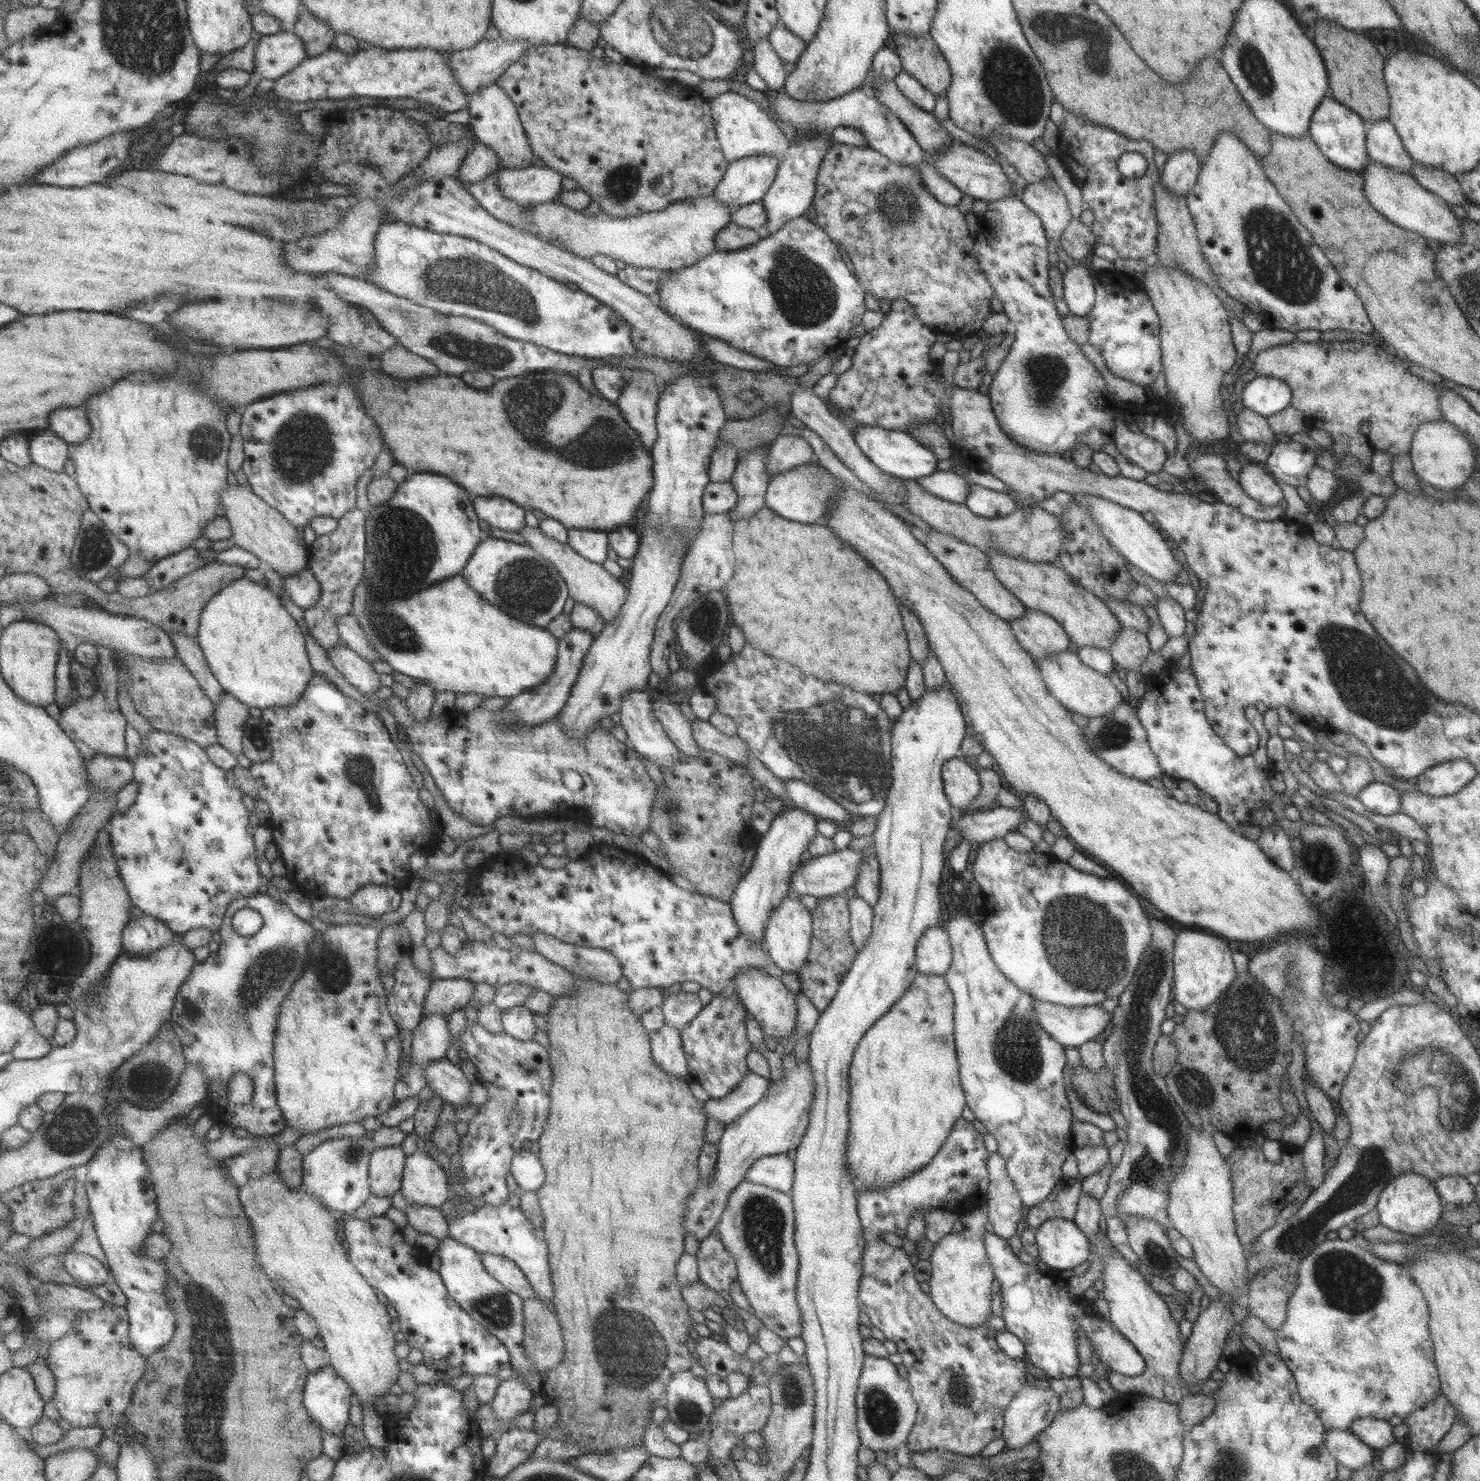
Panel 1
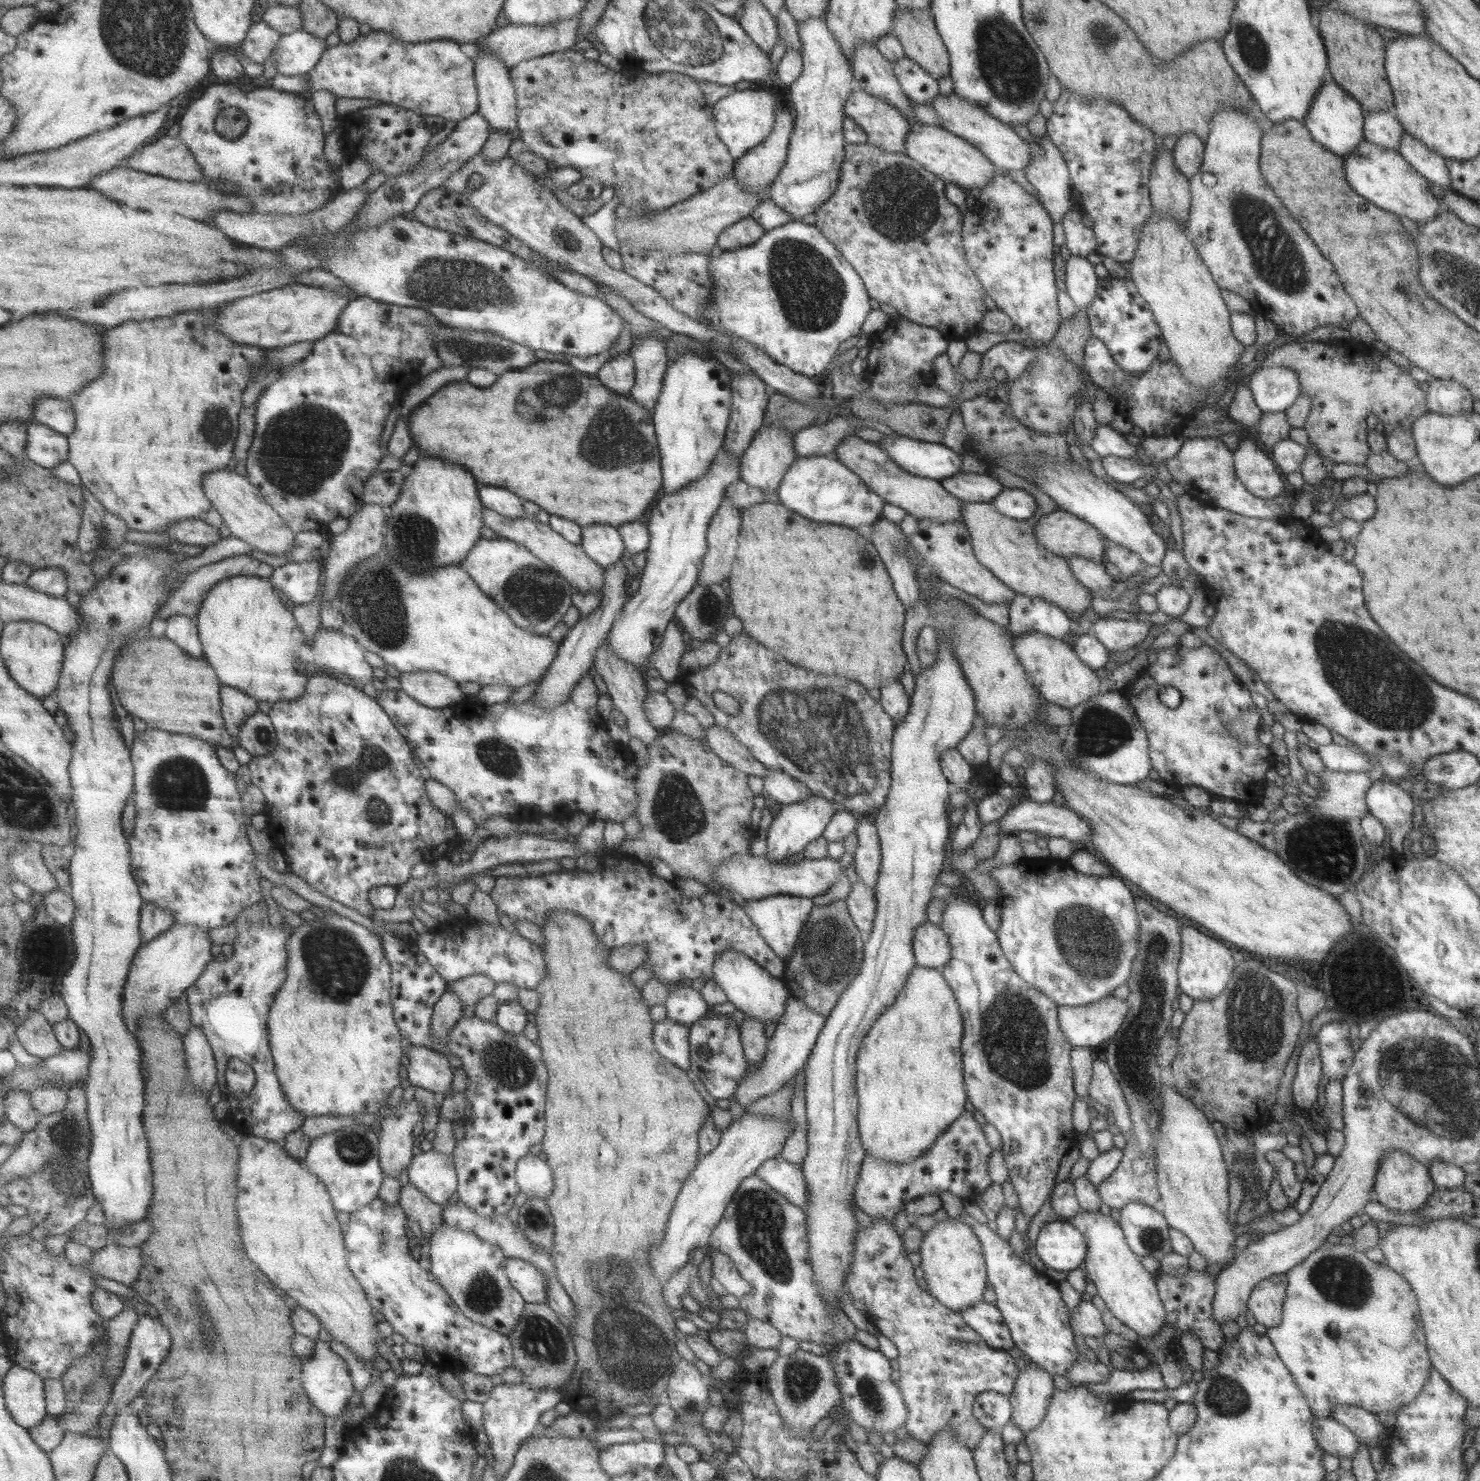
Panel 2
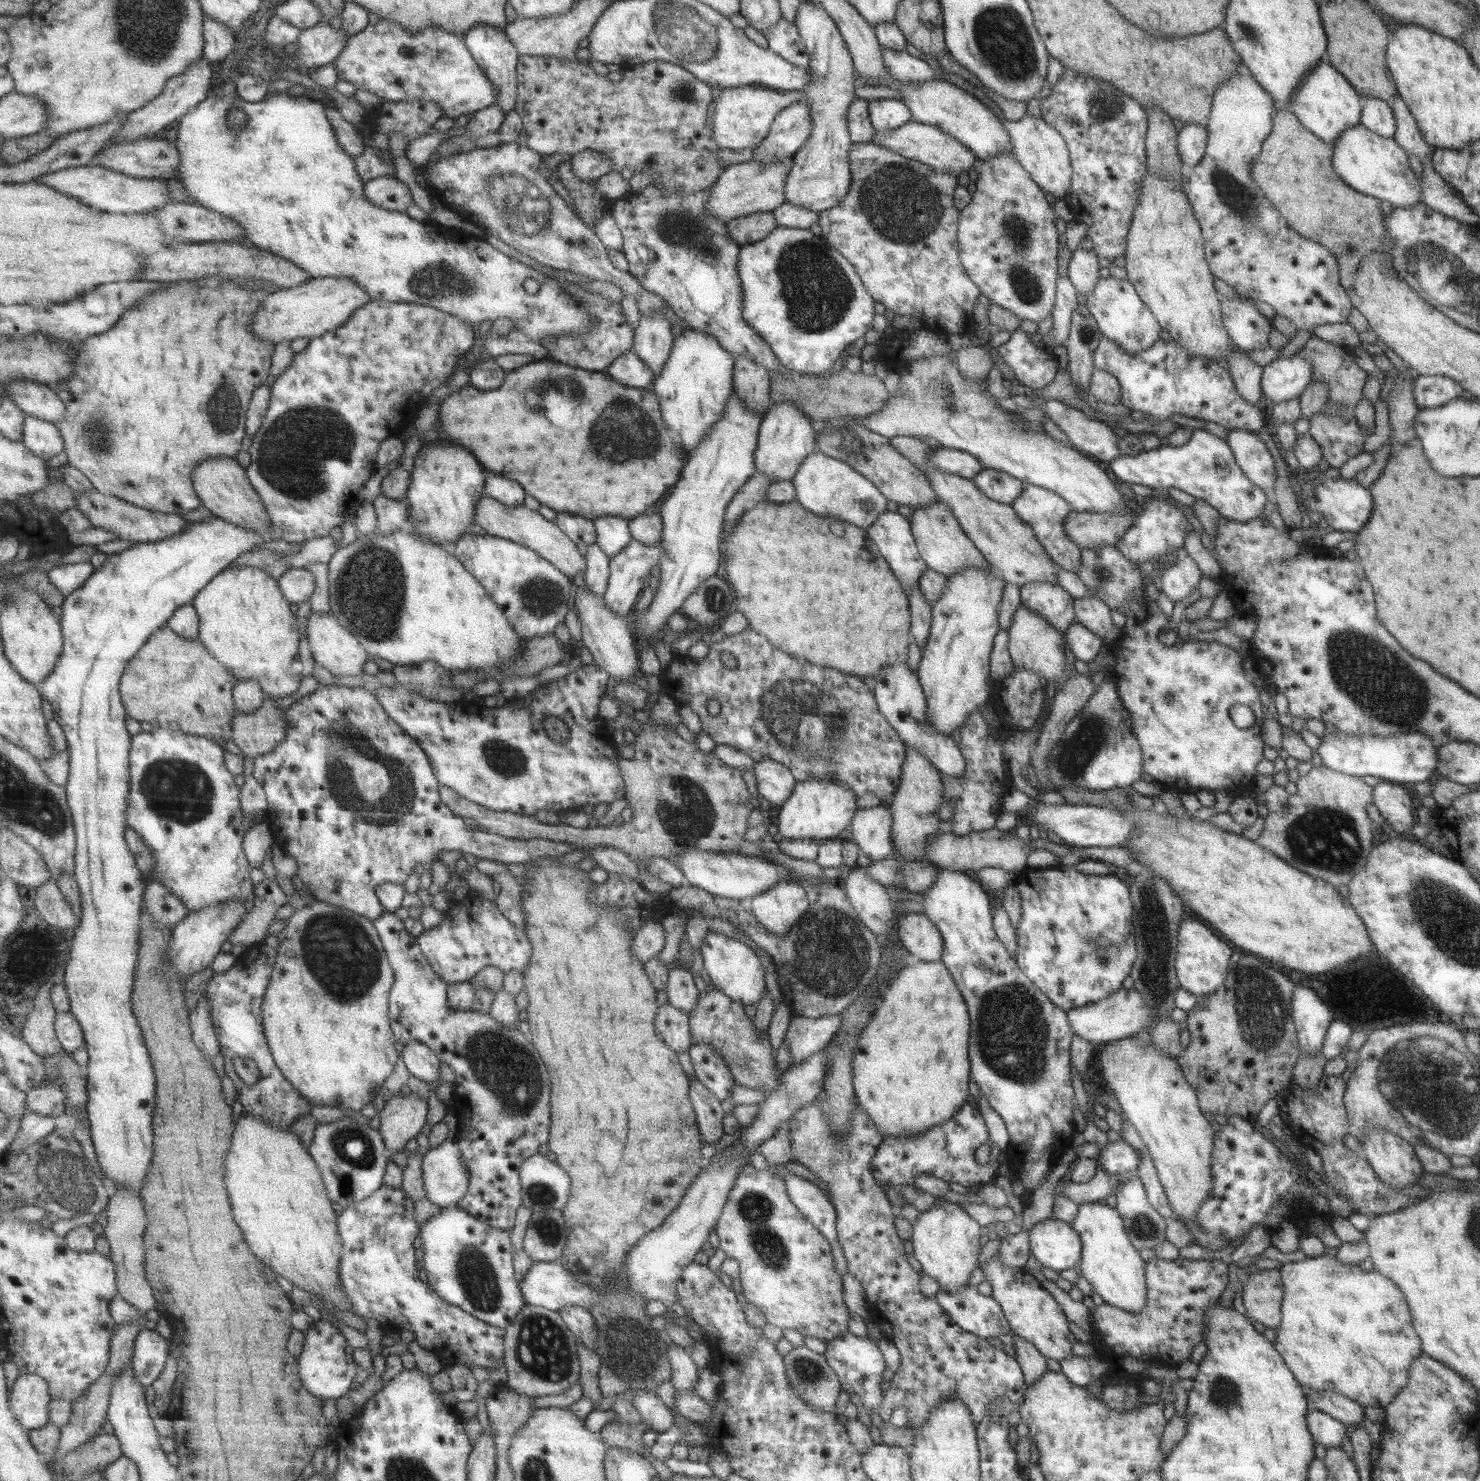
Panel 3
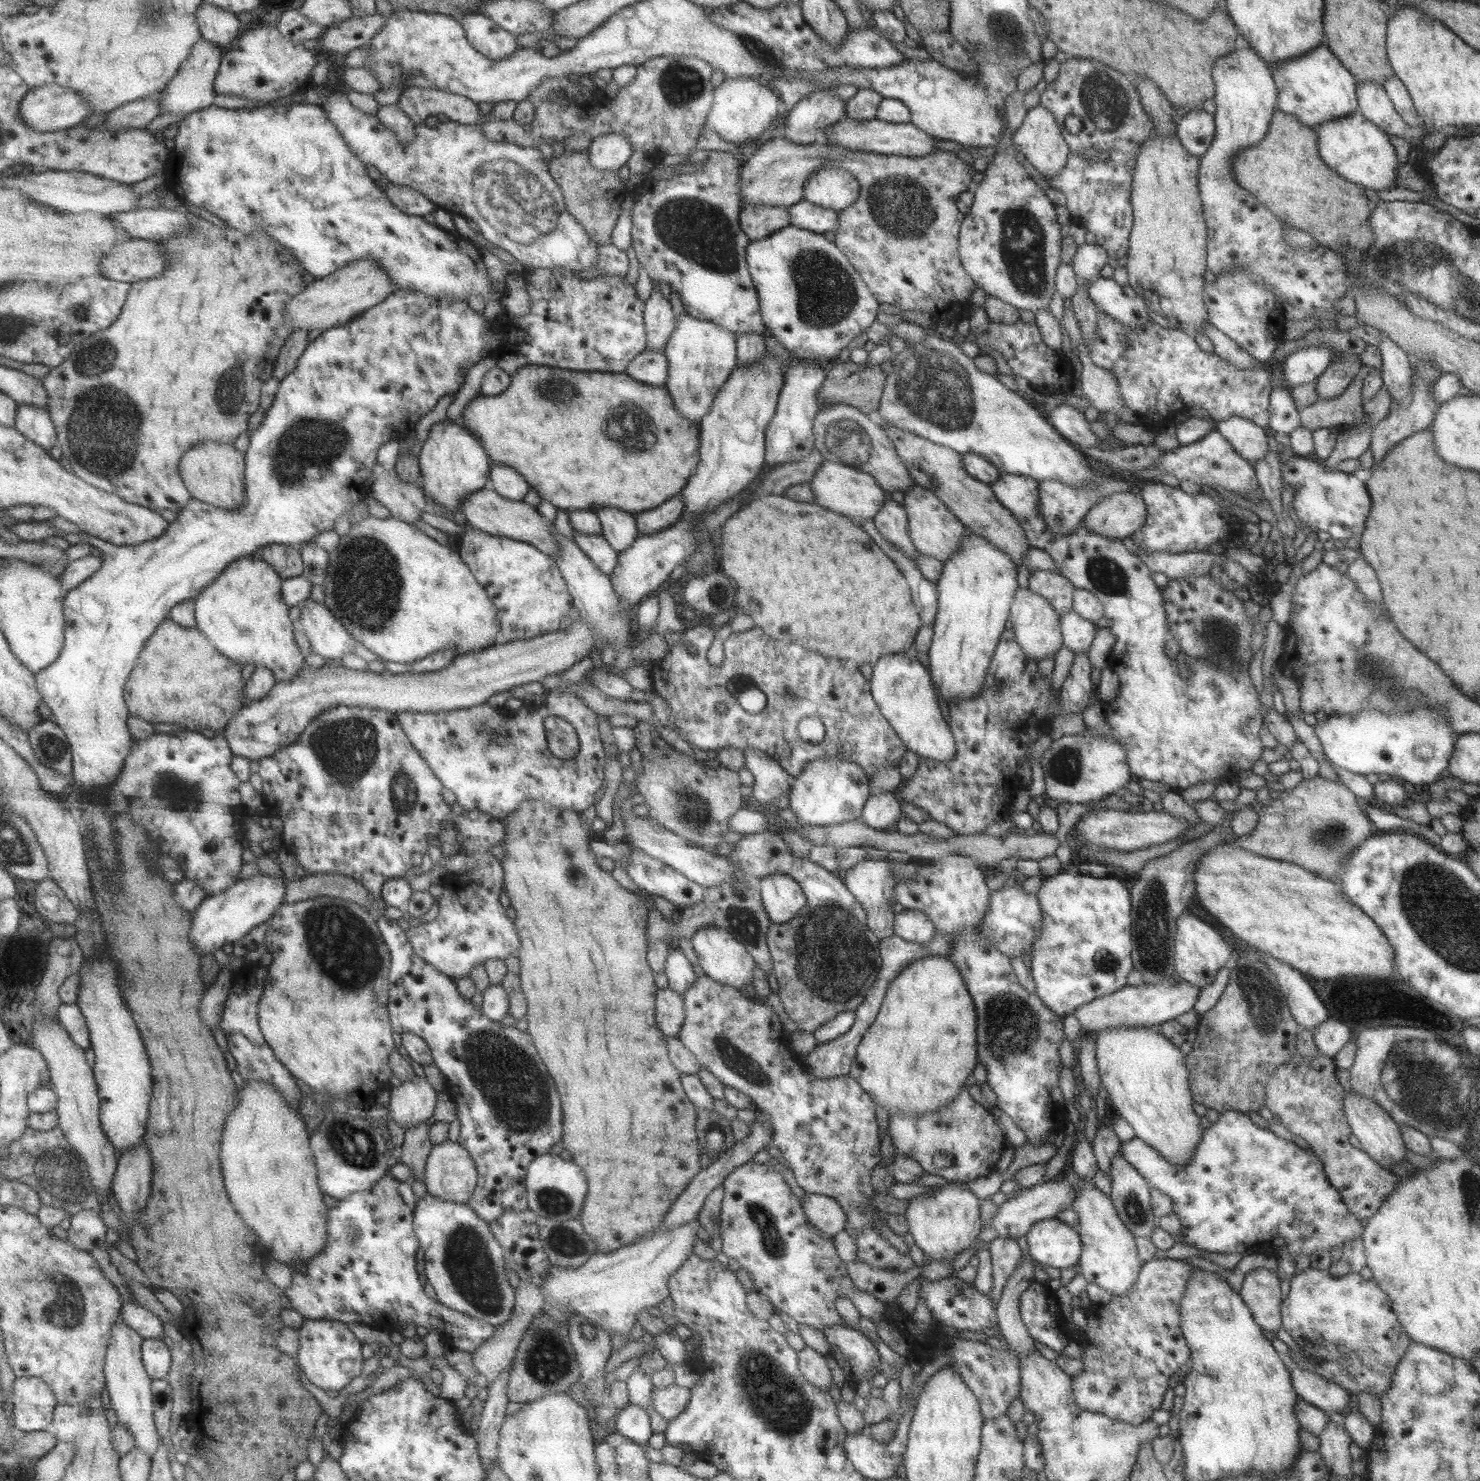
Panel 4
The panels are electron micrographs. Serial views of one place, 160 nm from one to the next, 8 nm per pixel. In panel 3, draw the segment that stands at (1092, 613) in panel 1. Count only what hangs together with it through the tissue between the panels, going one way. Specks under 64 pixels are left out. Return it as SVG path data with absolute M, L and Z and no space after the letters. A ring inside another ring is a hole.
M893 436L887 441L899 454L908 458L927 476L929 485L938 496L939 502L947 504L965 536L1005 583L1015 584L1018 587L1032 582L1057 583L1056 565L1052 563L1043 546L1037 542L1033 529L1015 514L1011 505L987 498L980 490L977 490L971 479L945 474L934 466L930 466L928 456L933 449L921 443L919 439L910 436Z

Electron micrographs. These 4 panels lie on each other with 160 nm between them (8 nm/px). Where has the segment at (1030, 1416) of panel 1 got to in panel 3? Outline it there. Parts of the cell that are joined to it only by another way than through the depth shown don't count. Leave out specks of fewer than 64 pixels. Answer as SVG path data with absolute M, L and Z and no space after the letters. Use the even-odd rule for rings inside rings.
M1010 1330L1009 1335L1012 1336L1015 1343L1015 1360L1019 1363L1024 1384L1030 1386L1034 1380L1041 1378L1047 1369L1045 1357L1038 1353L1038 1350L1027 1342L1021 1340L1016 1334Z

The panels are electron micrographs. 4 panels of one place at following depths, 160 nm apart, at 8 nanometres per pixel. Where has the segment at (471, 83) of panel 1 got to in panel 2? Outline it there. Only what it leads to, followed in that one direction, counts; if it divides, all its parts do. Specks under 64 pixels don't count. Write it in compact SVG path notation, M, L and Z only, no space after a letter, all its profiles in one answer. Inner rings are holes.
M578 14L576 16L574 16L573 18L568 18L567 20L560 20L559 22L556 22L556 24L547 24L545 26L543 26L543 25L527 25L527 24L518 24L517 26L515 26L514 24L508 24L508 25L505 25L504 27L499 27L499 28L495 29L488 37L486 37L481 42L478 42L478 46L476 48L476 55L477 55L477 51L479 51L479 47L488 48L488 50L490 50L490 52L494 52L494 54L496 54L496 56L498 56L505 63L505 66L508 66L509 68L511 68L512 66L515 66L519 61L529 60L530 58L535 58L537 56L541 56L542 54L549 54L552 52L564 51L567 49L574 48L574 43L577 40L577 36L576 36L577 25L578 25Z

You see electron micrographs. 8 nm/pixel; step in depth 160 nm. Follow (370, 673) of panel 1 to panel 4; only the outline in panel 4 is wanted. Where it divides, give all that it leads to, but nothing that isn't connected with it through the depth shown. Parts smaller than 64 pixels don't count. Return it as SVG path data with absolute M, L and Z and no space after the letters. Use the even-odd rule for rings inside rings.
M307 600L301 607L300 628L308 637L313 652L327 661L356 654L358 640L324 602Z

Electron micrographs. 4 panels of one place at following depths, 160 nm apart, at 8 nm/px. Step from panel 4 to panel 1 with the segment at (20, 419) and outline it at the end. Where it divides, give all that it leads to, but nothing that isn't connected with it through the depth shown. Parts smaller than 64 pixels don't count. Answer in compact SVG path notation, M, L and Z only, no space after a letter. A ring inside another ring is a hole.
M51 428L35 432L30 439L32 459L35 464L53 472L65 473L65 464L69 462L71 445Z

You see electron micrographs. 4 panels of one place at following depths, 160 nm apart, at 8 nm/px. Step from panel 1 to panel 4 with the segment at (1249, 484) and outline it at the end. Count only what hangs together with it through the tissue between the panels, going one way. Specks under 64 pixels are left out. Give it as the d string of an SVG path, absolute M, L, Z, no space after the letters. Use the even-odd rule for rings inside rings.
M1232 416L1227 420L1215 422L1215 428L1230 447L1249 464L1256 464L1268 451L1266 430L1245 420L1240 416Z

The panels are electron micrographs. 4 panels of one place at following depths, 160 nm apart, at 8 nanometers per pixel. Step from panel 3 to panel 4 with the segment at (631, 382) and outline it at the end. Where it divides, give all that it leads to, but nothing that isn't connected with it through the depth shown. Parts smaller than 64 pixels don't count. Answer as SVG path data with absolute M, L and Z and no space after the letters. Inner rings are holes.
M643 350L629 360L624 373L637 382L661 387L666 379L667 361L662 351Z

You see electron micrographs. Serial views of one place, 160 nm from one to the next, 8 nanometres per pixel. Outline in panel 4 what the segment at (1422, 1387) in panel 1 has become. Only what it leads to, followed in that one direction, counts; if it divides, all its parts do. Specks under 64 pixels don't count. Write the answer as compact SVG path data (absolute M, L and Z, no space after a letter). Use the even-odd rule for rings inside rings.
M1308 1267L1296 1269L1289 1279L1289 1292L1280 1303L1281 1328L1295 1340L1304 1339L1309 1344L1320 1344L1322 1349L1307 1349L1307 1356L1289 1351L1289 1358L1295 1366L1326 1378L1344 1388L1350 1394L1375 1394L1381 1396L1391 1384L1392 1374L1403 1358L1410 1338L1404 1333L1401 1323L1392 1311L1387 1294L1371 1278L1365 1279L1359 1273L1350 1272L1335 1277L1329 1269Z

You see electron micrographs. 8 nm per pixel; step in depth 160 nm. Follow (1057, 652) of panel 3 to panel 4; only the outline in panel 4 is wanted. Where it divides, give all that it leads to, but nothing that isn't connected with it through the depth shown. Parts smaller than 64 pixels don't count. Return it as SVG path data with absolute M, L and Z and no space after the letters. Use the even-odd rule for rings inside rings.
M1027 587L1015 591L1008 620L1012 624L1015 642L1027 658L1038 661L1054 655L1062 647L1060 616L1042 596L1033 594Z

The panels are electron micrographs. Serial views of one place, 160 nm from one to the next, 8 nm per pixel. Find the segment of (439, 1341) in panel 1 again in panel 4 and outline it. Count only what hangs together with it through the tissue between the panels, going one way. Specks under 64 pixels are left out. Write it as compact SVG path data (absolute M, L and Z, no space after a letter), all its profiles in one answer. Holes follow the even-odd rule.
M387 1172L370 1190L355 1193L331 1208L328 1218L329 1241L325 1250L308 1262L307 1275L293 1270L291 1286L286 1288L292 1308L307 1319L362 1322L387 1332L401 1330L403 1324L423 1326L428 1332L438 1331L445 1344L452 1344L453 1347L471 1354L475 1353L480 1346L495 1336L498 1327L471 1315L451 1310L438 1300L432 1300L429 1294L425 1294L425 1286L417 1270L417 1260L422 1256L422 1246L414 1225L417 1202L411 1184L399 1181Z

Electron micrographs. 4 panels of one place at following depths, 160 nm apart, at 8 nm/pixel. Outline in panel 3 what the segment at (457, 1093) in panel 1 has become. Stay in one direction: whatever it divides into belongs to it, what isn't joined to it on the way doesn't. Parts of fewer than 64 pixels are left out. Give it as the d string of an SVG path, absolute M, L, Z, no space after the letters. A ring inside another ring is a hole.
M412 1040L405 1044L402 1051L402 1060L405 1062L409 1074L425 1082L437 1085L441 1076L442 1060L427 1044Z

